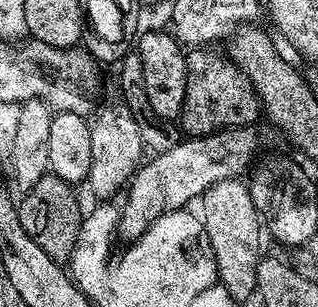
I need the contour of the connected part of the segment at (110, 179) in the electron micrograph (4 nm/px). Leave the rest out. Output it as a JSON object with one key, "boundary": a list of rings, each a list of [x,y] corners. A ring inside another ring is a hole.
{"boundary":[[[116,101],[108,107],[98,110],[90,120],[91,144],[93,145],[93,161],[86,177],[86,182],[91,183],[91,191],[96,195],[96,200],[107,201],[124,190],[130,184],[135,172],[144,162],[145,144],[141,133],[137,129],[137,121],[132,117],[126,103]]]}

